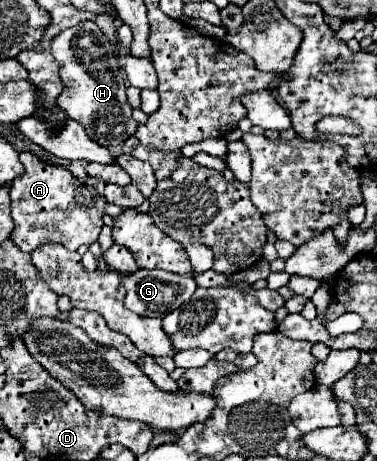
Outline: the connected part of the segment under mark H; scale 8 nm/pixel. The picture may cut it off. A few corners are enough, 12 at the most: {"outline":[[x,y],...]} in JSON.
{"outline":[[94,22],[52,42],[60,108],[120,152],[136,132],[124,68]]}

